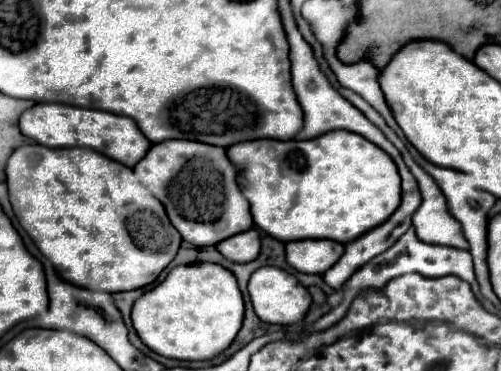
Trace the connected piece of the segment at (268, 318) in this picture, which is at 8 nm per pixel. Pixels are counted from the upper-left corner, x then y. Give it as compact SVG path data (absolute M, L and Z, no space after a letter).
M278 267L256 269L252 273L250 281L248 281L248 293L250 293L256 315L264 323L272 323L272 325L300 323L306 317L306 313L312 305L312 295L308 293L308 289L302 287L294 275L290 275L290 273L286 273L284 269L278 269Z

